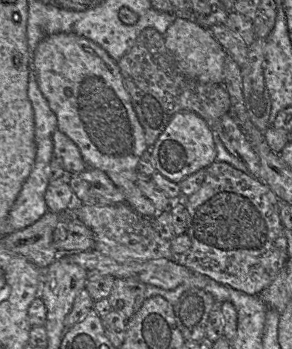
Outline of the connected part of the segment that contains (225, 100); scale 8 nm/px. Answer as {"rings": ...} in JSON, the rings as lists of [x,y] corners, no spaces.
{"rings":[[[152,27],[140,32],[132,48],[117,64],[133,108],[145,131],[149,148],[155,144],[176,112],[192,111],[213,128],[216,121],[230,111],[230,98],[225,87],[222,84],[200,83],[183,75],[167,49],[163,35]]]}

